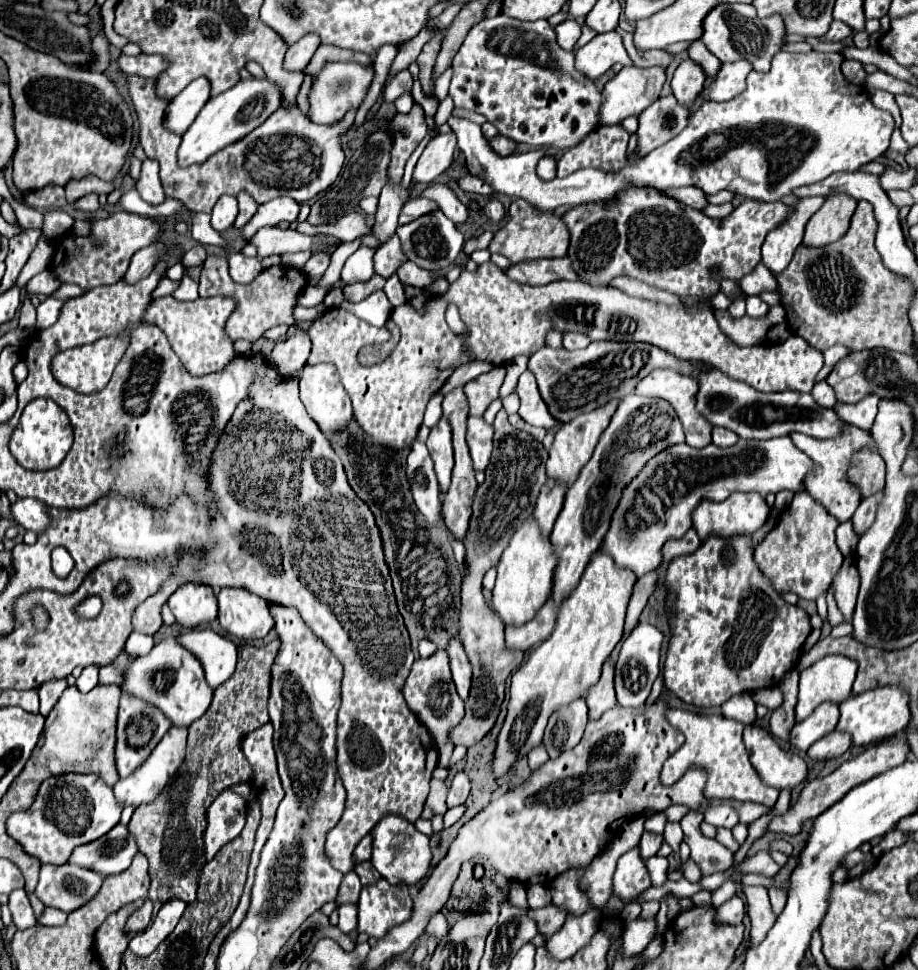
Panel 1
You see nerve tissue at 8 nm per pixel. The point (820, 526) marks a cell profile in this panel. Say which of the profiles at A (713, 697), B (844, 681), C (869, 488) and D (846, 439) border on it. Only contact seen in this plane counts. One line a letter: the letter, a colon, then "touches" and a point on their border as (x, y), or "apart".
A: touches (763, 575)
B: apart
C: apart
D: touches (822, 506)

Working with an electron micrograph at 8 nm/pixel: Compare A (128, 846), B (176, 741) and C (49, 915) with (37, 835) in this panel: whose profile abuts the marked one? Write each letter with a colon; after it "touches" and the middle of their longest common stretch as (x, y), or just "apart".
A: touches (93, 840)
B: touches (117, 797)
C: apart

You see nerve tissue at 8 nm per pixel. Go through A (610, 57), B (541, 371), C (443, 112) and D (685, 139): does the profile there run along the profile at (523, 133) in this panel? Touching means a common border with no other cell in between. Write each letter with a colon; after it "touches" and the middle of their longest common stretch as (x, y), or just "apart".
A: touches (581, 70)
B: apart
C: touches (452, 100)
D: touches (536, 147)

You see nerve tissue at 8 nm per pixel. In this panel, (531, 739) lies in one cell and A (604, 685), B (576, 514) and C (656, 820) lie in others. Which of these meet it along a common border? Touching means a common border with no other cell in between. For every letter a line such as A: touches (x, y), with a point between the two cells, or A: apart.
A: touches (598, 679)
B: touches (579, 580)
C: apart

